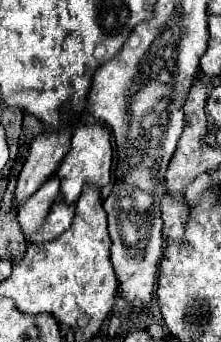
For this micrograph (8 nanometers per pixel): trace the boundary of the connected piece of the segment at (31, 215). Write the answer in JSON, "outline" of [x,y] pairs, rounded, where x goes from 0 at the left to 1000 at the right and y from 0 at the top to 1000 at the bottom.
{"outline":[[[231,515],[222,526],[204,526],[204,538],[186,538],[186,550],[149,573],[131,573],[131,585],[113,585],[113,596],[95,596],[95,608],[77,608],[77,637],[113,696],[186,667],[258,567],[267,567],[267,526]]]}

